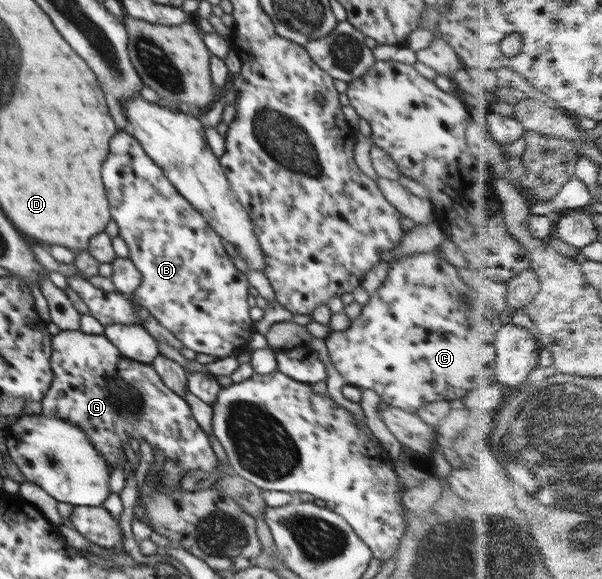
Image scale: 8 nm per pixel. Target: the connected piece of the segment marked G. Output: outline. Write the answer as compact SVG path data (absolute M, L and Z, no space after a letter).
M80 329L61 330L52 336L50 366L54 378L45 397L40 401L41 413L47 417L66 419L85 431L93 447L107 460L109 469L112 470L123 462L126 456L123 452L123 443L129 442L129 439L134 437L147 441L154 449L159 449L163 457L175 460L186 473L191 470L199 472L215 470L217 457L209 444L207 434L192 416L190 405L163 383L151 364L139 363L125 357L103 333L88 334Z

